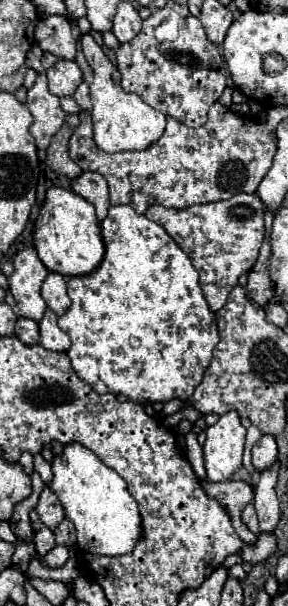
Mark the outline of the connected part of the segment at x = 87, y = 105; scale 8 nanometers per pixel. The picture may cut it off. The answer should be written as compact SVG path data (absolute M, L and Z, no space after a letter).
M82 81L82 83L78 85L78 89L76 89L76 93L72 95L72 99L80 105L80 109L84 109L84 111L90 111L90 109L92 109L92 101L90 101L90 97L88 97L88 83L86 83L86 81Z

